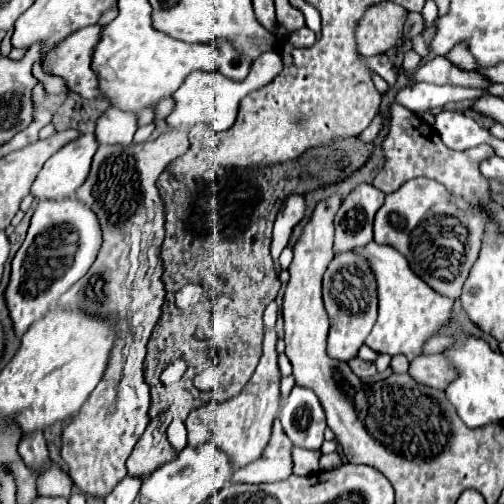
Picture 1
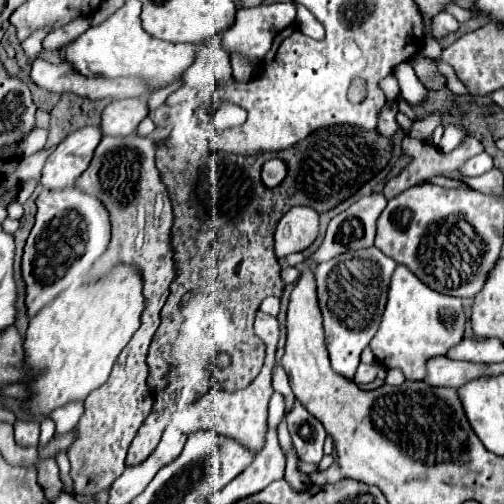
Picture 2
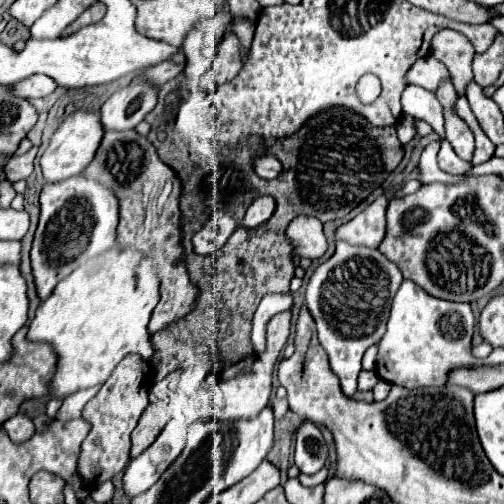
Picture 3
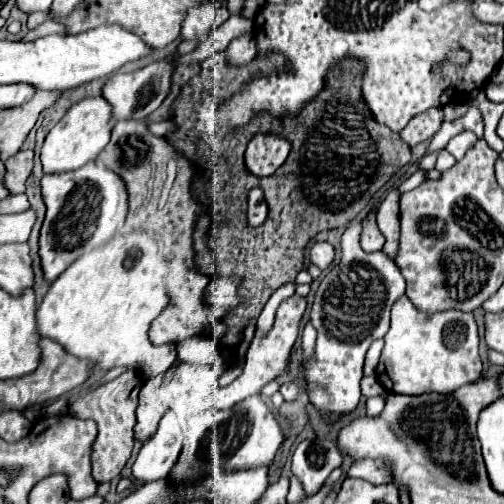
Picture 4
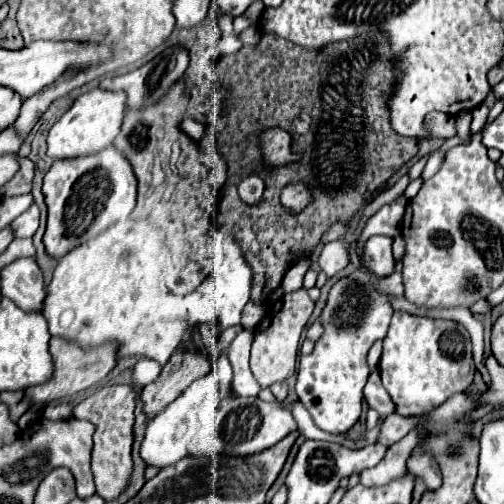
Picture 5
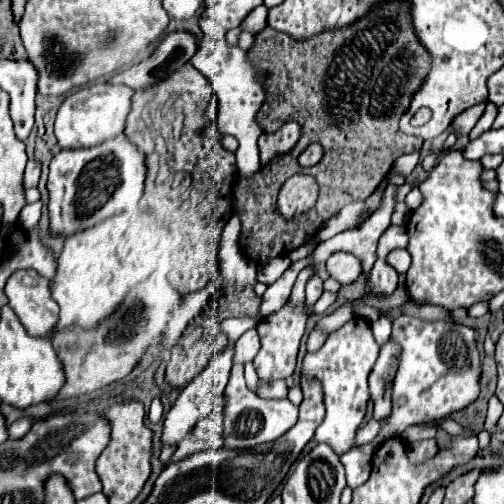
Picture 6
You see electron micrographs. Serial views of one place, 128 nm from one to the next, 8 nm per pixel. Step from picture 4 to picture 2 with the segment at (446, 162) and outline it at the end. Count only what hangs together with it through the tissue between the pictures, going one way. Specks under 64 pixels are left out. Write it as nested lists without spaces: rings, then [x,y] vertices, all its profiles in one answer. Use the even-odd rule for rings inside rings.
[[[446,126],[438,146],[440,152],[452,152],[460,144],[460,140],[464,140],[464,136],[464,126]],[[474,156],[474,158],[470,160],[470,164],[464,164],[464,166],[460,168],[460,172],[466,174],[466,176],[480,176],[480,174],[488,172],[492,166],[494,166],[494,164],[492,164],[492,160],[490,160],[488,156]]]

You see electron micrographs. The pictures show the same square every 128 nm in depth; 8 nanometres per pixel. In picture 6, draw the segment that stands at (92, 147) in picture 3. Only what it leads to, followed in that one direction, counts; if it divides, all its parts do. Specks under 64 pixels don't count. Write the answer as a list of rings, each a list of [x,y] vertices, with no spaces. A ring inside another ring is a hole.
[[[94,84],[84,90],[78,90],[70,94],[62,106],[58,108],[56,122],[54,122],[54,134],[58,138],[60,148],[88,148],[102,144],[104,140],[110,140],[112,136],[118,136],[124,130],[126,116],[130,112],[130,98],[134,90],[120,84]]]

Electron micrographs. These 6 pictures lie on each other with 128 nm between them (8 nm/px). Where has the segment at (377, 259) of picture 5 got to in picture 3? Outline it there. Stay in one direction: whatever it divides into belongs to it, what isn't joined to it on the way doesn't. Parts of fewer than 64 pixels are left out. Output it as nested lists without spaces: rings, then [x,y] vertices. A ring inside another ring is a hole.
[[[376,198],[364,212],[360,212],[350,222],[342,224],[336,238],[348,240],[350,244],[362,244],[368,248],[378,248],[386,236],[386,206],[388,198]]]

